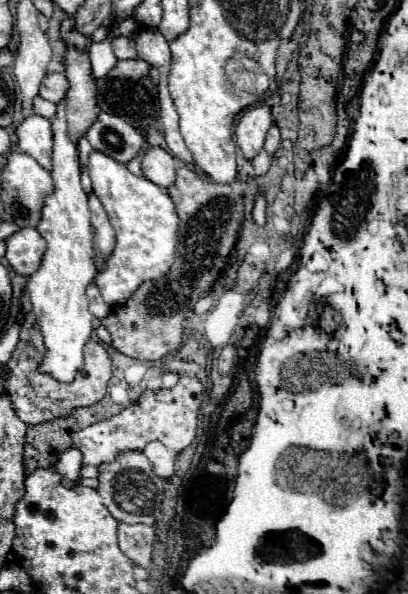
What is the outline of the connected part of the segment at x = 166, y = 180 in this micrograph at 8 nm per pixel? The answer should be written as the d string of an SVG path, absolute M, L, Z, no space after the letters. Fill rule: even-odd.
M150 147L142 159L142 175L160 187L170 187L176 179L176 159L160 147Z

